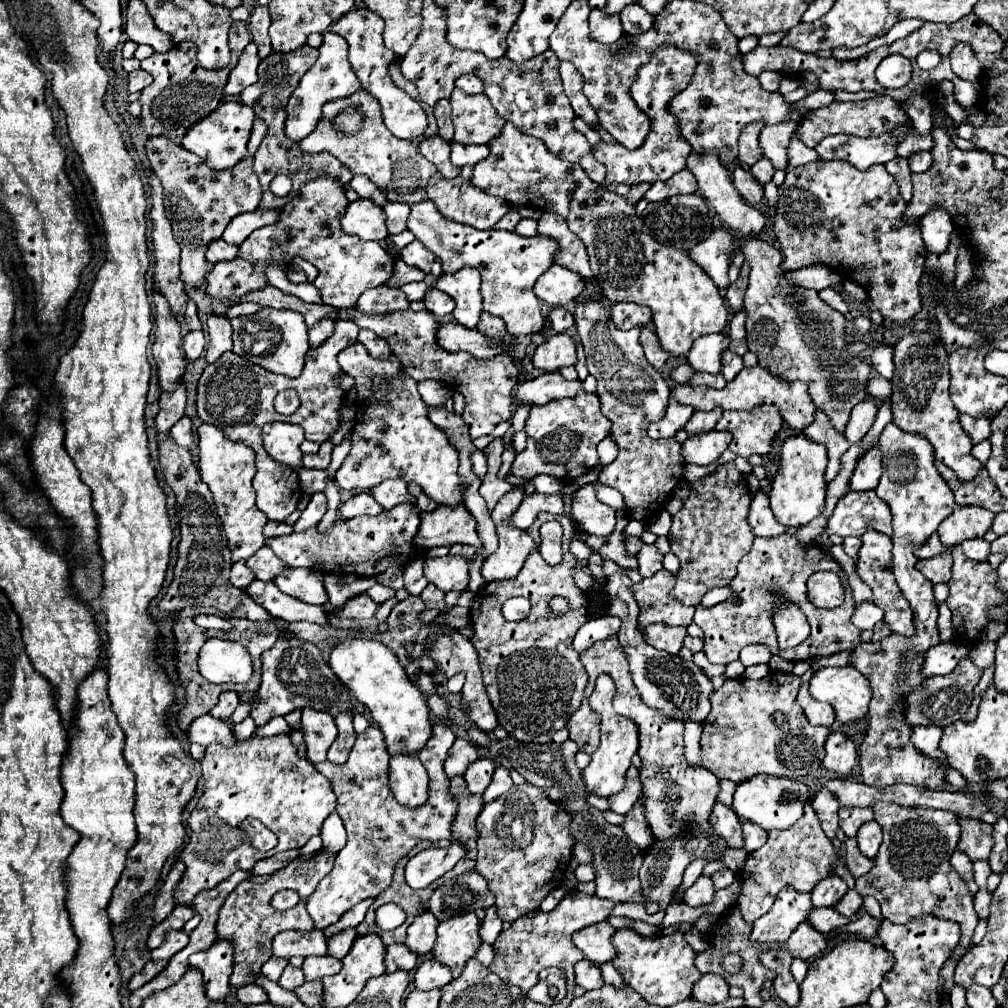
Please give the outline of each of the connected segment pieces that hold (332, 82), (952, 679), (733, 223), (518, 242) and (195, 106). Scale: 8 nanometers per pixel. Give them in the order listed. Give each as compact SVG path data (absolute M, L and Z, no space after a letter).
M326 31L324 41L318 51L320 51L320 55L318 55L316 63L302 75L302 79L298 81L298 87L294 89L286 106L287 120L284 130L286 136L294 142L300 142L315 129L322 119L322 105L326 101L348 97L350 93L362 89L360 81L354 77L354 73L350 69L348 49L346 49L346 41L342 37L338 37L332 31Z
M962 659L954 673L944 677L928 677L922 681L922 689L912 689L904 699L904 719L908 725L938 725L946 727L962 719L962 713L968 711L970 701L974 699L974 687L978 685L982 669L978 669L970 659Z
M690 153L688 161L686 161L686 169L694 173L694 177L698 181L698 193L706 197L706 201L716 209L716 213L720 215L720 219L724 221L724 225L728 229L746 231L746 233L760 233L764 229L766 217L738 195L738 191L734 189L734 185L730 181L730 171L718 161L718 157L714 157L714 153L710 153L710 157L694 157L694 153Z
M428 199L410 205L408 229L416 235L416 239L420 239L432 253L440 257L444 275L456 273L462 267L474 267L480 271L483 310L502 317L512 337L526 337L546 327L540 299L534 295L532 287L536 279L554 265L558 243L552 237L522 237L514 231L496 229L478 231L456 221L446 221Z
M234 21L230 27L230 49L232 49L232 61L218 69L204 69L198 65L196 59L196 45L192 41L184 41L180 45L174 45L166 53L154 53L152 57L142 61L142 69L150 71L154 81L142 89L140 103L142 103L142 127L148 137L168 137L172 143L180 145L182 137L190 127L194 127L198 121L202 121L208 113L218 109L224 99L224 85L230 69L234 69L238 57L242 55L244 47L250 43L250 33L246 23Z

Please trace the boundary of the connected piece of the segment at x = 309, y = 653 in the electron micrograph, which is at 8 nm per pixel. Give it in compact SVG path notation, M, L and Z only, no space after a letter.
M300 643L300 649L268 649L262 653L262 687L258 689L260 705L254 705L250 717L256 727L262 727L274 715L286 715L294 709L312 707L316 711L330 711L332 717L340 713L352 713L350 691L340 683L328 667L322 651L312 643Z

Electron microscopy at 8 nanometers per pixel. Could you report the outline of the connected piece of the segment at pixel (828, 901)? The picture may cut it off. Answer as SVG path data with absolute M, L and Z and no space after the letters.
M828 875L826 879L818 881L818 885L810 895L812 895L814 907L832 907L844 897L846 891L848 891L848 885L838 875L832 875L832 877Z

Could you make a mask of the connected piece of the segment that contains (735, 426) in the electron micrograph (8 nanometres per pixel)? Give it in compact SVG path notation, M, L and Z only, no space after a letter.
M758 405L752 411L724 411L716 423L718 431L730 431L732 443L728 449L738 457L772 453L772 441L782 429L784 421L774 405Z

